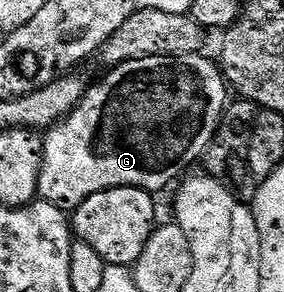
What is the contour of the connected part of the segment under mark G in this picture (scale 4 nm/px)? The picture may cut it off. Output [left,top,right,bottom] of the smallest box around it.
[38,54,229,212]

